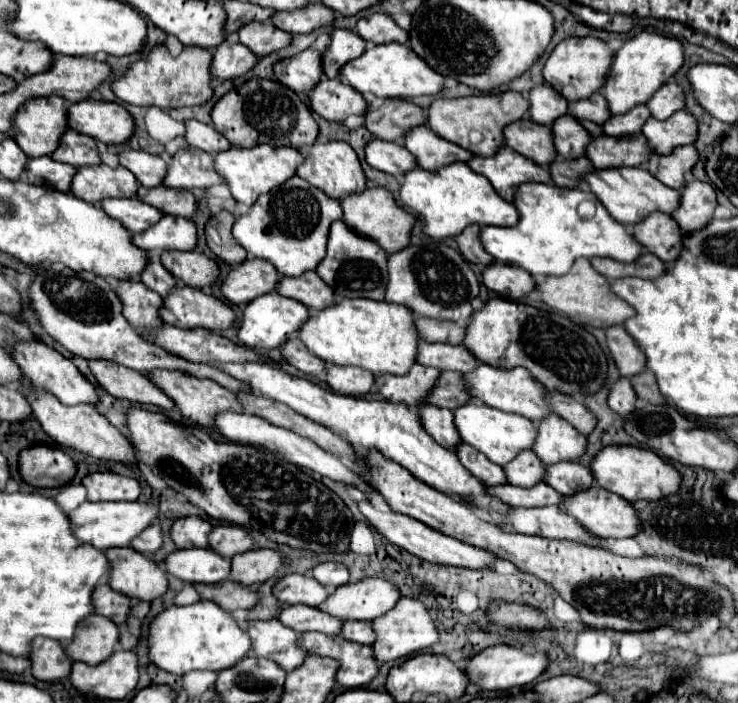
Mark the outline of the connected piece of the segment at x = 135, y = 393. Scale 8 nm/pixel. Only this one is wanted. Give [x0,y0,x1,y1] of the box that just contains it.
[89,361,175,409]

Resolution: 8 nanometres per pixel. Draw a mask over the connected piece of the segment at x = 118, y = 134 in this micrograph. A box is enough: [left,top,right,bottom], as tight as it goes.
[69,99,135,145]

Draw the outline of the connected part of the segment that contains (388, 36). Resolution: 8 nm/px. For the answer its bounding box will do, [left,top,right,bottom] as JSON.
[357,13,407,43]

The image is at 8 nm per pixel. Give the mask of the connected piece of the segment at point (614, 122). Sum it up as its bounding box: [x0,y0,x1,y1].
[605,105,651,135]

